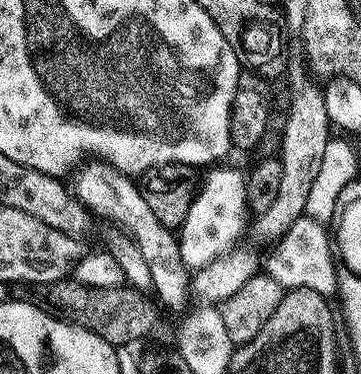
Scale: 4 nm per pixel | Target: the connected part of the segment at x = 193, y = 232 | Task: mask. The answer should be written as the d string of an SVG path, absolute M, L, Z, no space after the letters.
M218 168L204 182L203 193L192 199L189 214L177 236L181 258L188 270L209 267L219 255L225 255L240 243L238 240L247 228L247 176L235 168Z

